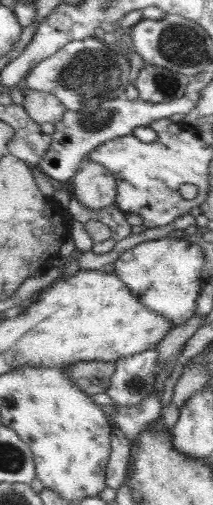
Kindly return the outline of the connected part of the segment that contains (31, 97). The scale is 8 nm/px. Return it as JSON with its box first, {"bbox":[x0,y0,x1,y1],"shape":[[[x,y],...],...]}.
{"bbox":[23,88,65,126],"shape":[[[23,88],[23,109],[29,114],[29,118],[41,126],[43,123],[57,124],[63,114],[65,106],[51,93],[35,91]]]}

